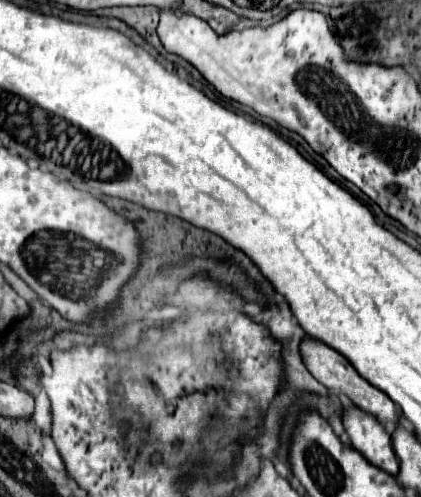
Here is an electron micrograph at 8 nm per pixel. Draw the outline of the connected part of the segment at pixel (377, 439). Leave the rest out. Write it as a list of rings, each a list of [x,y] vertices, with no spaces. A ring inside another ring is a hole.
[[[354,407],[342,415],[342,425],[358,453],[362,453],[378,469],[394,477],[398,475],[398,459],[392,449],[392,435],[376,419],[372,419],[372,415]]]

